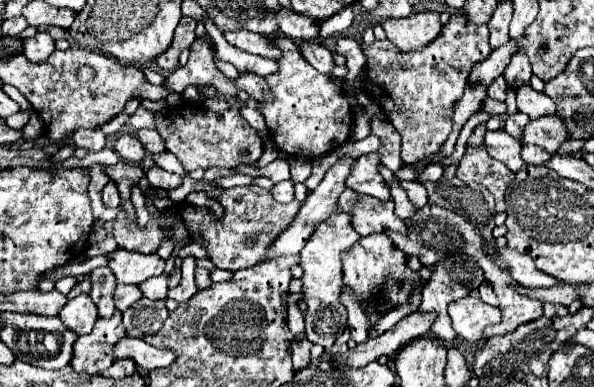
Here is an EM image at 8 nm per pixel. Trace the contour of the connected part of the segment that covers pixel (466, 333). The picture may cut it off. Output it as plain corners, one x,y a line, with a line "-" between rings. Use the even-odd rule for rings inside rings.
471,295
451,303
449,315
453,321
455,333
469,343
483,341
485,327
501,321
501,311
497,307
487,305
481,299
471,297

